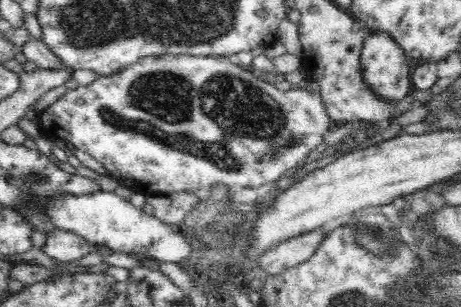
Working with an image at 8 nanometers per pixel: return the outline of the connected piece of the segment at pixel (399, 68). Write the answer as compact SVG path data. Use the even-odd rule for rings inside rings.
M370 32L365 38L360 54L360 68L368 87L384 101L396 103L412 92L413 82L410 80L408 58L404 49L394 41L394 37L386 32Z

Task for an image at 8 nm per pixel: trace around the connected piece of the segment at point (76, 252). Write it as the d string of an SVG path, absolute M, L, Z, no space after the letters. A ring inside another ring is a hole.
M54 228L46 232L46 242L41 249L58 262L74 262L80 260L92 251L91 245L85 238L73 232Z

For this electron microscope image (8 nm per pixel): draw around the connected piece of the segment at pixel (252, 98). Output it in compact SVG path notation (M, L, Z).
M186 54L145 56L134 64L123 68L120 72L108 76L98 75L88 85L79 85L74 90L68 89L58 100L42 110L39 114L40 128L43 136L50 139L64 138L72 142L78 150L88 152L123 186L134 190L145 190L150 196L164 192L191 192L192 189L210 189L213 184L224 183L229 187L240 185L246 188L257 188L262 184L273 184L282 174L294 170L304 164L309 154L314 154L315 148L322 144L324 134L334 128L334 121L328 116L328 111L322 103L319 92L305 89L290 89L280 91L276 85L260 80L252 72L242 69L242 66L228 61L226 56L190 56Z

